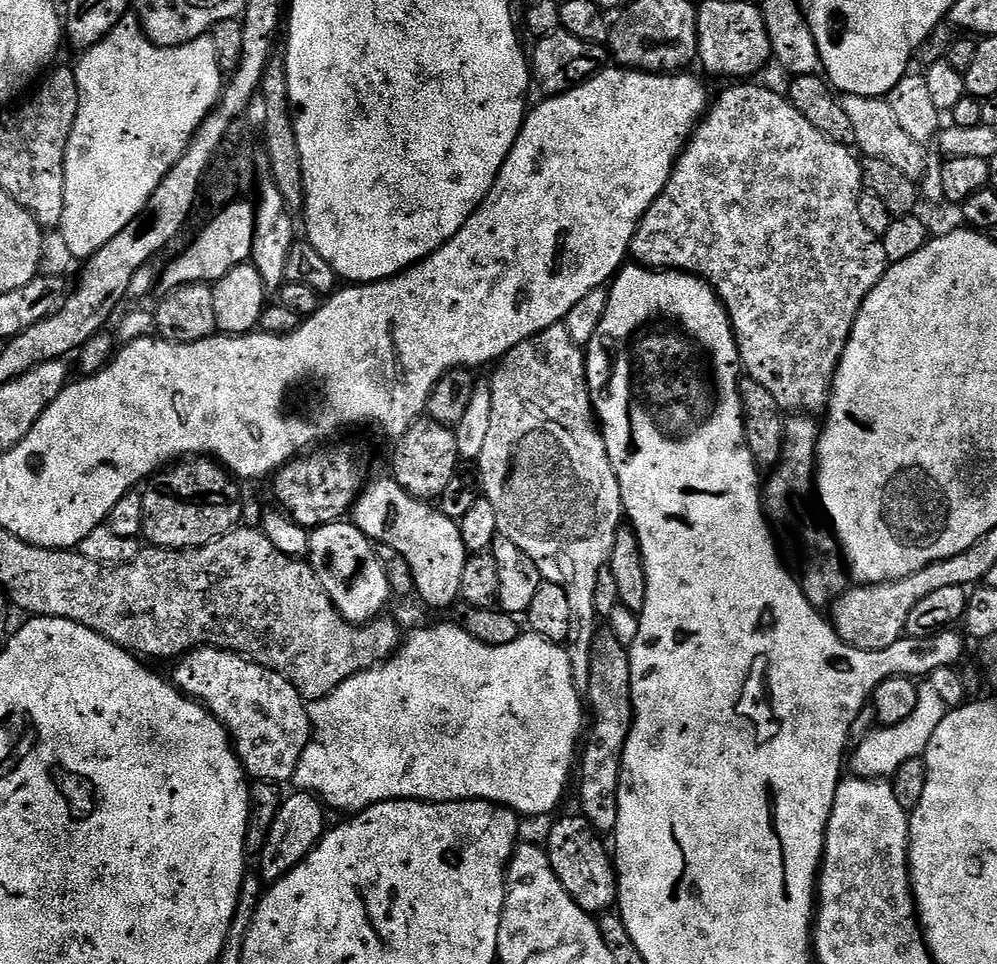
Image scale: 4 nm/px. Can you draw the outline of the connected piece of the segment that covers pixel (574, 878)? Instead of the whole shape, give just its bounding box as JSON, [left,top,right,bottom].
[546,814,618,914]

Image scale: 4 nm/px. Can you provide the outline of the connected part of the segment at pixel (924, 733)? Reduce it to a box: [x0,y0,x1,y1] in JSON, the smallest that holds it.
[850,683,949,780]

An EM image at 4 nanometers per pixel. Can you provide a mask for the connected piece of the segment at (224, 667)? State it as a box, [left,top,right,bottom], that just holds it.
[170,646,312,785]

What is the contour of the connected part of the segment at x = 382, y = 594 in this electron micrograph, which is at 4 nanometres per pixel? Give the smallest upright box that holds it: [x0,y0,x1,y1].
[307,523,392,624]

